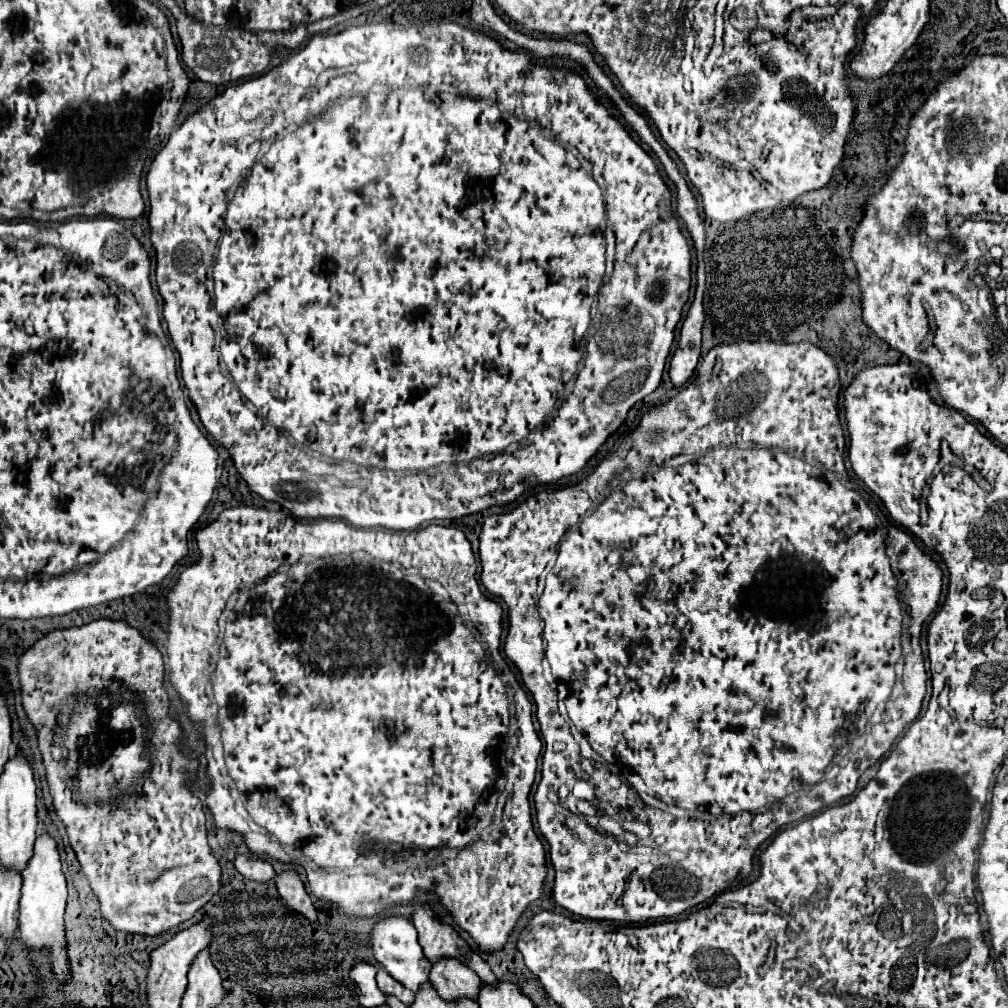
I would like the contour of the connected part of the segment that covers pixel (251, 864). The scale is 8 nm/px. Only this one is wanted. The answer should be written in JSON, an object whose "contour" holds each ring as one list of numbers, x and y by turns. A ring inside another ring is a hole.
{"contour":[[237,856,235,858,235,868,241,876,245,876,247,880,253,880,253,882,273,882,275,880,275,870,273,866,267,862,267,860,261,860,261,858,249,858,249,856]]}

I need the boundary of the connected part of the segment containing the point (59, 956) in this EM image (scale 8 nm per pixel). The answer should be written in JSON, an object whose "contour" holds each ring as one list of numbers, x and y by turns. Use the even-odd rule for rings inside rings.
{"contour":[[39,832,33,846,33,856,27,862,27,868,23,874,23,888,21,888,21,910,19,910,19,930,21,940,29,948,47,948,53,956,53,972,59,978,59,984,69,980,69,964,67,964,67,946,65,946,65,926,63,926,63,914,65,914,65,900,67,900,67,888,65,888,65,874,59,860,59,848,51,834]]}

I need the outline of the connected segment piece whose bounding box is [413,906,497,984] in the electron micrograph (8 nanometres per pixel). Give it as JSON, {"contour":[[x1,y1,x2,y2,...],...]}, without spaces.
{"contour":[[427,906,417,908,413,914,413,924,419,934,419,944,431,962,439,962,443,958,457,958,461,960,461,964,477,972,481,982,485,984,497,982,495,974,485,964,485,960,479,954,475,954,451,926,441,924,431,908]]}

